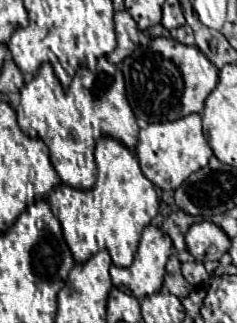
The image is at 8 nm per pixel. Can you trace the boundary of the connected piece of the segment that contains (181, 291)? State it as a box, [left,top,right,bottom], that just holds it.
[163,256,193,298]

